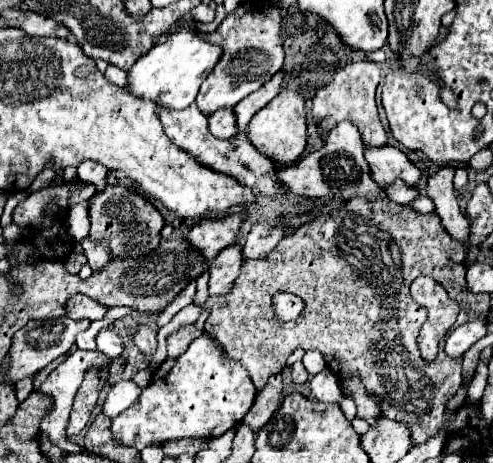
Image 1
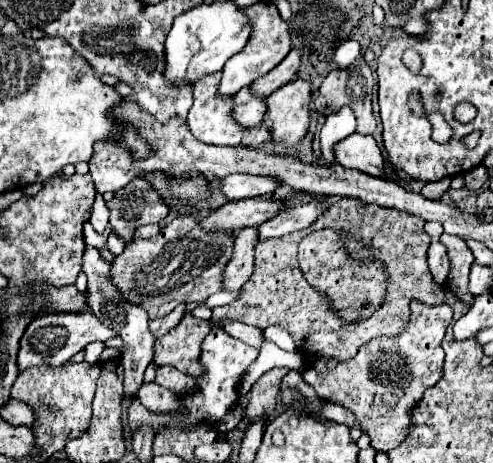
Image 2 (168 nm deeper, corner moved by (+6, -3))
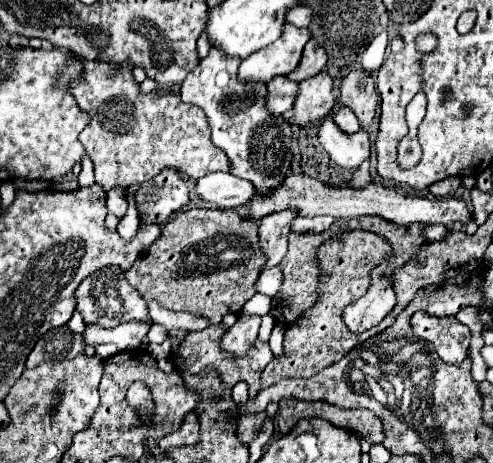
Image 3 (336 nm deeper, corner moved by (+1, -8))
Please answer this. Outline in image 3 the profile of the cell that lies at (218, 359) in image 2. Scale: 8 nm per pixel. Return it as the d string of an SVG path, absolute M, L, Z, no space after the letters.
M239 316L237 324L231 326L223 336L223 348L233 356L241 356L243 352L249 352L253 340L257 340L259 324L261 324L259 316Z

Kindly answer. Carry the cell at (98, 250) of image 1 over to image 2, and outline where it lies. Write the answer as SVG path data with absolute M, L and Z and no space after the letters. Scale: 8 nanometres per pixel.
M98 193L96 195L96 201L94 201L94 207L92 207L92 217L90 217L90 223L94 227L96 233L104 233L106 225L108 225L108 209L106 209L106 201L102 199L102 195Z

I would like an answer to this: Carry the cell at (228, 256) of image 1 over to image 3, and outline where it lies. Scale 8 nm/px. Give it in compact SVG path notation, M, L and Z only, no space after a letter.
M285 208L279 212L267 214L259 220L261 244L265 244L265 252L269 252L269 264L265 264L265 268L271 268L285 258L291 222L297 214L299 214L297 208Z

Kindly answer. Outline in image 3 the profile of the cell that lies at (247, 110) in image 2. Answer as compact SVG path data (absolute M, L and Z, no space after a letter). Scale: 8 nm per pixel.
M277 76L273 78L269 84L269 94L267 94L267 104L269 104L269 110L273 114L283 114L285 110L293 108L293 102L295 102L295 94L299 90L299 84L287 80L285 76Z

